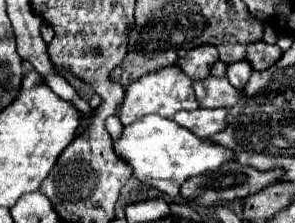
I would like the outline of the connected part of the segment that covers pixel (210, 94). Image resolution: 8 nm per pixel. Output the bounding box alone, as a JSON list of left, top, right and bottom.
[194,76,242,108]

